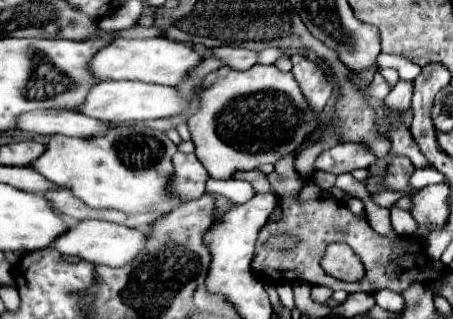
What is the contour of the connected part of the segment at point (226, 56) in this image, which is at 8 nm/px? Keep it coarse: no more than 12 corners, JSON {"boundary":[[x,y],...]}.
{"boundary":[[233,46],[215,48],[213,56],[235,70],[257,64],[257,52]]}

